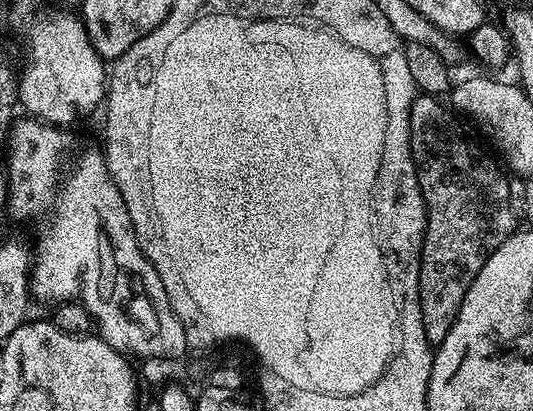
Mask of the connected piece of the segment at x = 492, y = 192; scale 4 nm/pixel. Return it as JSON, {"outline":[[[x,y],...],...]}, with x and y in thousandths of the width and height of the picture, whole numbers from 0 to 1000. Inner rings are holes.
{"outline":[[[786,226],[769,265],[769,358],[784,421],[788,467],[799,499],[799,572],[792,586],[792,630],[788,633],[788,769],[795,769],[795,808],[807,839],[822,844],[848,808],[863,740],[886,681],[908,652],[908,642],[966,567],[968,528],[955,496],[955,431],[942,426],[944,406],[912,377],[912,365],[859,299],[861,280],[827,236]]]}

